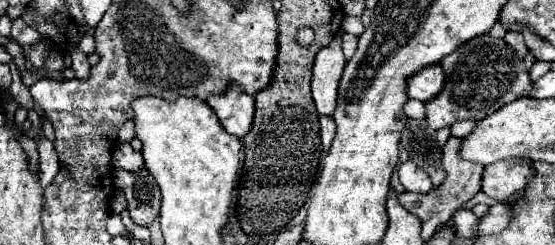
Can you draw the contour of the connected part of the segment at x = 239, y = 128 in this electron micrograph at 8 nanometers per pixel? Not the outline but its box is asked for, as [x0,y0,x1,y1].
[207,81,255,137]

